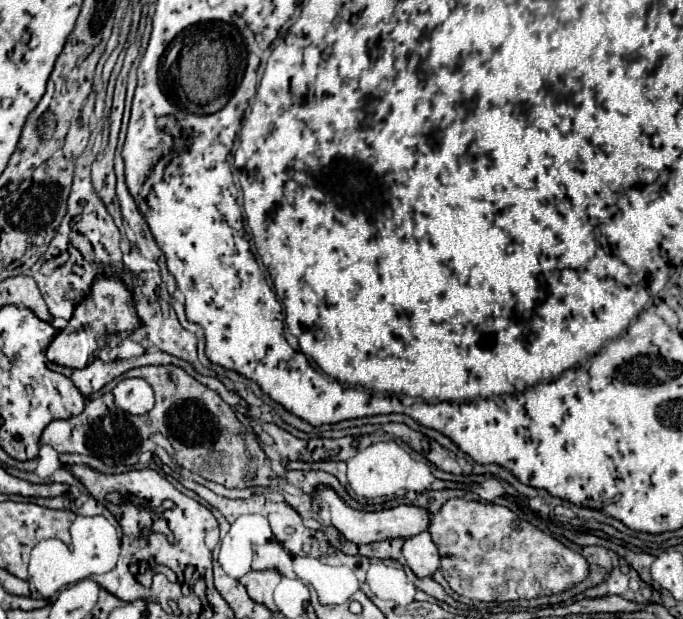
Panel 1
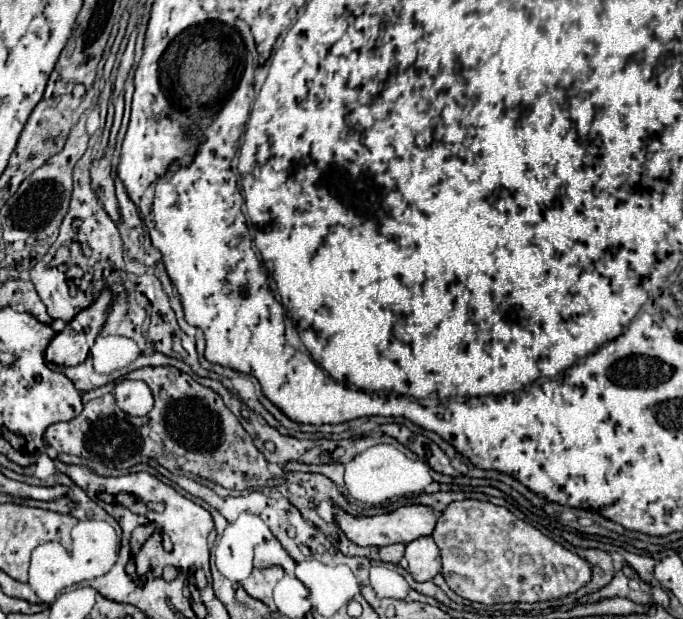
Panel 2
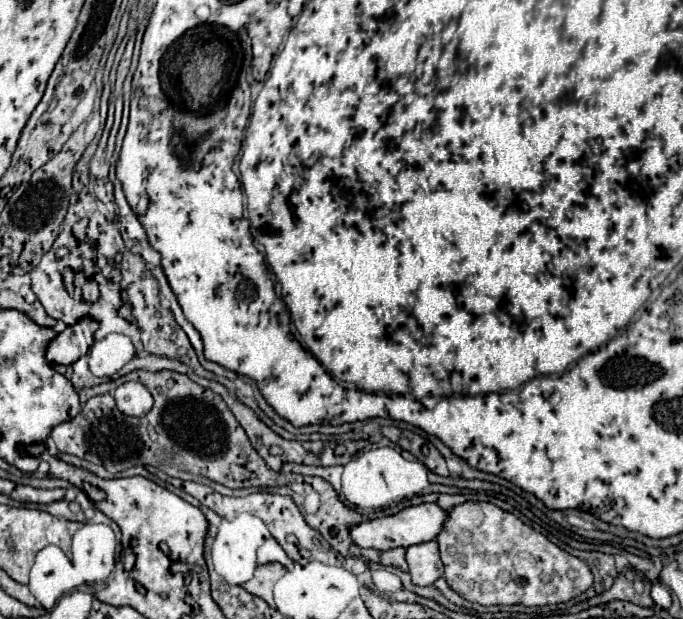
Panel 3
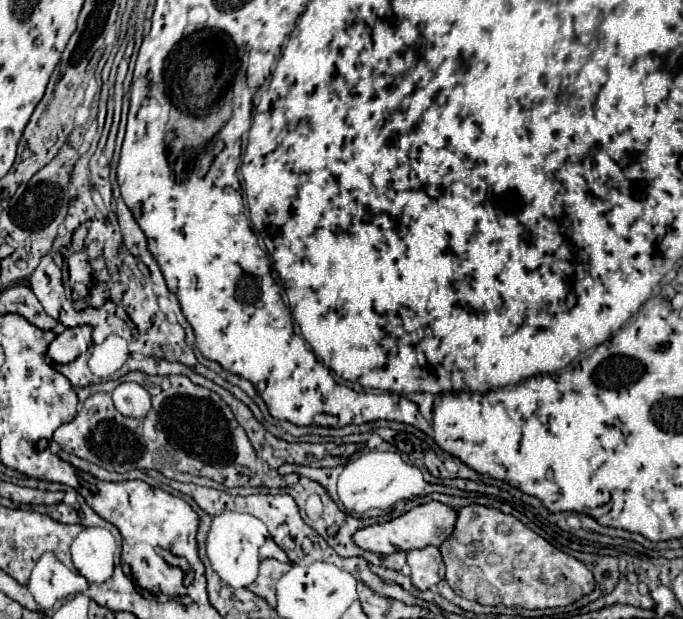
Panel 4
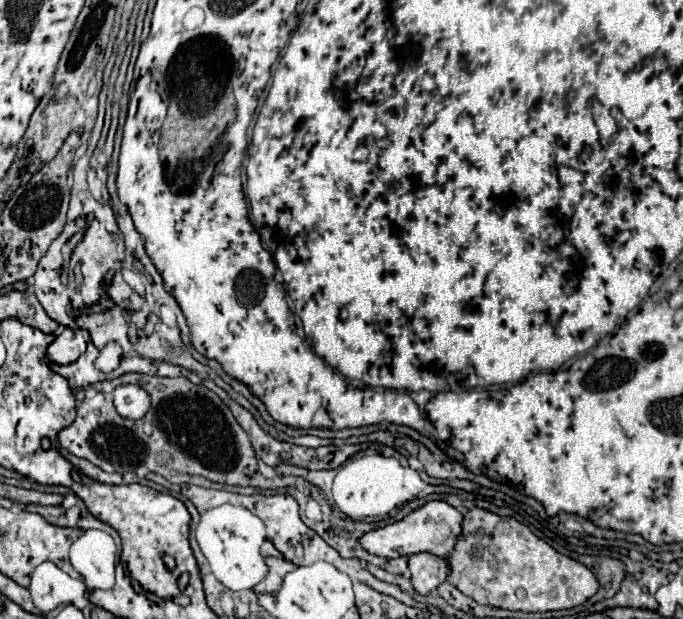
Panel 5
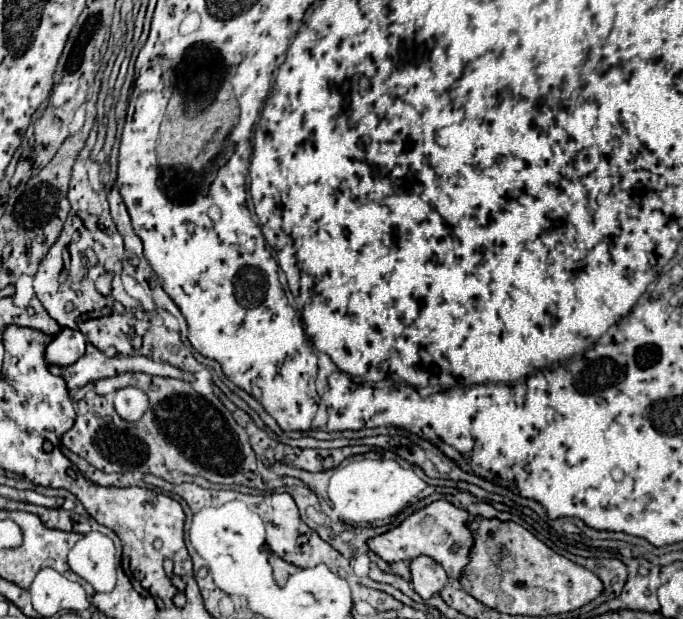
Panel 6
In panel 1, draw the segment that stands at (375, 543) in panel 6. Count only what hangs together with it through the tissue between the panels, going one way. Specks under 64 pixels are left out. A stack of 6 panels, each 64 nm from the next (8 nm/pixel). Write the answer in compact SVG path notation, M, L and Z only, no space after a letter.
M332 488L316 490L316 498L324 498L330 504L332 526L336 526L340 534L354 544L374 544L374 542L392 540L392 538L406 540L428 530L428 524L430 524L430 512L418 506L396 506L396 508L380 510L380 512L360 512L360 510L350 508L342 498L338 498L338 494Z

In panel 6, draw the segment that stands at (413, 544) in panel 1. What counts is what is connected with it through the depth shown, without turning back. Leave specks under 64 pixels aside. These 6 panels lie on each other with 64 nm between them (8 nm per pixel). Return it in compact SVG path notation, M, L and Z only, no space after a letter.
M428 556L414 558L410 562L410 572L412 572L412 588L424 600L432 598L434 594L438 594L448 584L448 576L446 576L444 568Z

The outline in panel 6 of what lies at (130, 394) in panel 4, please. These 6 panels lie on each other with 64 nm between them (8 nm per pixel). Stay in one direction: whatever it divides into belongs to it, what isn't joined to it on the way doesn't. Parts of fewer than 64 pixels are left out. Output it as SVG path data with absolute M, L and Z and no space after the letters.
M122 388L114 396L116 414L126 422L136 422L148 410L148 396L138 388Z

